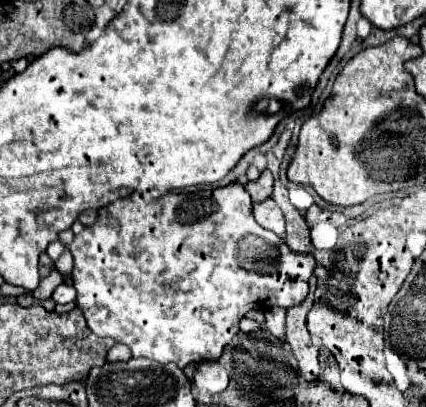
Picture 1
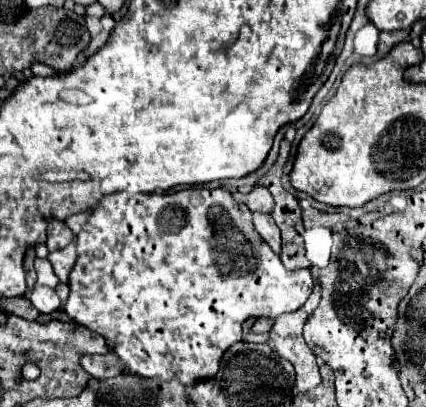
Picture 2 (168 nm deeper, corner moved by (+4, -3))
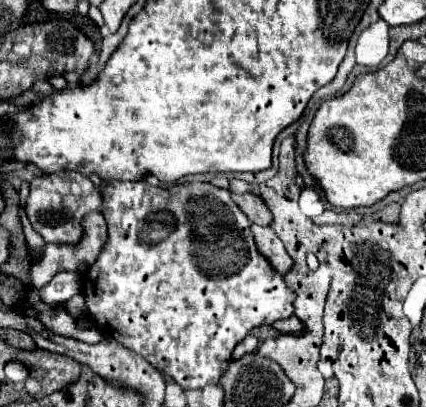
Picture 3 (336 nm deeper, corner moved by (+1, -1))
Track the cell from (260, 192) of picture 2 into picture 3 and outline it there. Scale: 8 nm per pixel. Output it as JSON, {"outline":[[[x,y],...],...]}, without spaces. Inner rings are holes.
{"outline":[[[246,192],[246,194],[232,194],[232,200],[240,206],[240,210],[246,212],[250,222],[254,222],[258,226],[272,224],[272,212],[262,196],[258,196],[254,192]]]}

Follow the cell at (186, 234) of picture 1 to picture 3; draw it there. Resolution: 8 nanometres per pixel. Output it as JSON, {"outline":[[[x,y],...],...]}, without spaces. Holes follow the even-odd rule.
{"outline":[[[116,182],[116,184],[106,184],[102,188],[102,216],[108,224],[108,240],[104,242],[98,260],[88,268],[86,278],[84,278],[84,298],[86,298],[86,308],[88,314],[96,326],[96,330],[104,338],[112,338],[126,346],[128,350],[140,354],[146,358],[156,370],[160,370],[164,376],[170,376],[176,380],[184,390],[194,390],[194,388],[204,388],[210,384],[216,384],[220,380],[224,364],[230,360],[236,344],[244,340],[244,336],[262,324],[272,324],[282,318],[290,318],[294,314],[294,300],[296,292],[286,286],[284,276],[272,268],[272,264],[260,254],[256,248],[250,222],[246,214],[234,204],[232,196],[224,188],[216,188],[212,184],[198,184],[198,182],[184,182],[184,184],[174,184],[170,188],[160,188],[160,186],[150,186],[148,182]]]}

